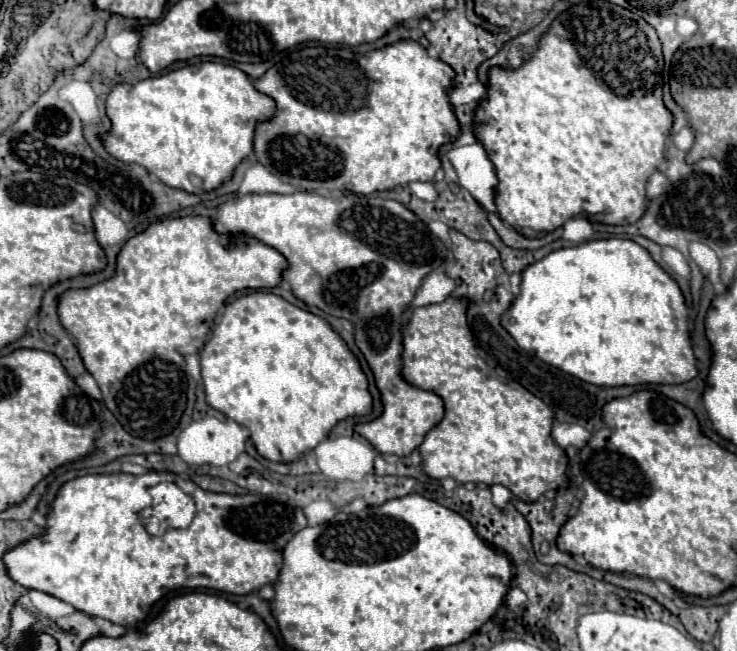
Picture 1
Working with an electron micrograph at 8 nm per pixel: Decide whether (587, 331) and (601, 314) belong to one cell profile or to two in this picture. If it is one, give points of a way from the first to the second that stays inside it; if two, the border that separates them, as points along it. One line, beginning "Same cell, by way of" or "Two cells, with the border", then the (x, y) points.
Same cell, by way of (585, 315)

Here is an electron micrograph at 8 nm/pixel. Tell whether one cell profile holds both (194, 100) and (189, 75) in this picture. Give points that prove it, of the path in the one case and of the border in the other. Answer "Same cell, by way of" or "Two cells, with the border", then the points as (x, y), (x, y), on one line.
Same cell, by way of (192, 88)

